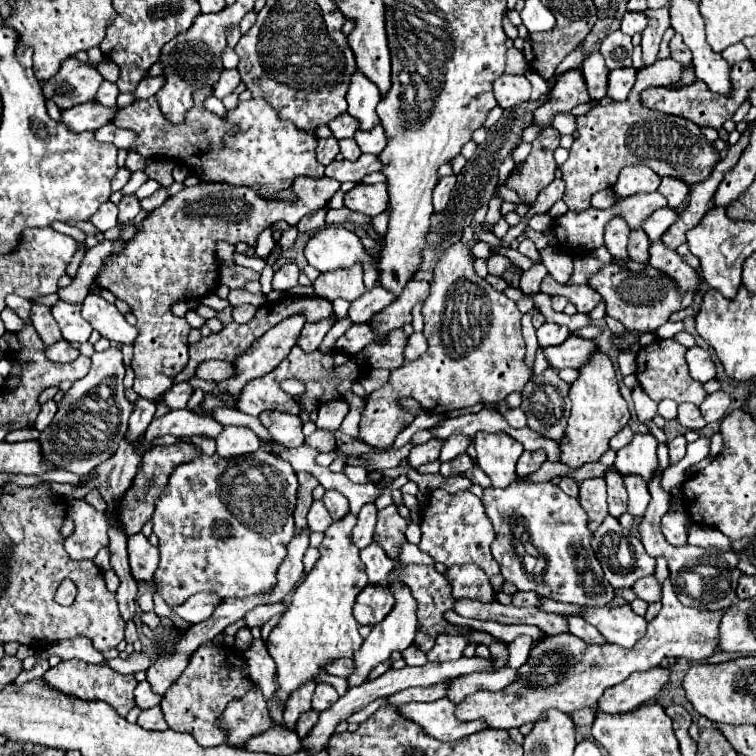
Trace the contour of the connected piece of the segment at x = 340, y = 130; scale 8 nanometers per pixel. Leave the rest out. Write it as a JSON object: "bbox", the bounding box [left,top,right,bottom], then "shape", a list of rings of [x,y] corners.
{"bbox":[328,113,358,139],"shape":[[[344,113],[336,119],[332,119],[328,127],[330,127],[330,131],[334,133],[336,139],[346,139],[346,137],[354,137],[354,133],[358,129],[358,121],[352,119],[348,113]]]}

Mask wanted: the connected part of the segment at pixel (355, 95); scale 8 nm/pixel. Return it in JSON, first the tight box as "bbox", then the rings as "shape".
{"bbox":[346,71,380,131],"shape":[[[360,71],[352,75],[352,85],[346,99],[348,113],[360,121],[360,131],[368,131],[380,123],[380,117],[376,113],[376,105],[380,103],[380,91]]]}

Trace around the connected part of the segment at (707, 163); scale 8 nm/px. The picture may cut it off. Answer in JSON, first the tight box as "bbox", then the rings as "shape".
{"bbox":[560,59,720,211],"shape":[[[660,59],[654,65],[636,73],[636,83],[624,103],[608,103],[592,109],[586,115],[576,119],[578,123],[578,139],[570,147],[570,157],[564,165],[560,165],[562,179],[566,183],[564,203],[570,211],[584,211],[590,207],[590,197],[596,191],[610,189],[622,167],[626,165],[646,165],[660,177],[676,177],[686,185],[696,185],[712,173],[714,165],[720,161],[718,151],[712,143],[702,135],[700,127],[688,119],[658,113],[642,105],[640,93],[646,87],[669,86],[680,82],[684,73],[684,65],[678,61]]]}

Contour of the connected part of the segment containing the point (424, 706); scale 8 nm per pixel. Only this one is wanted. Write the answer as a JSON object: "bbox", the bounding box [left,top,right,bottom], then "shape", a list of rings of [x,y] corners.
{"bbox":[396,699,486,741],"shape":[[[438,699],[432,703],[402,703],[396,705],[396,711],[404,715],[404,719],[410,719],[412,723],[420,725],[424,733],[438,741],[458,741],[462,737],[468,737],[476,731],[486,729],[482,721],[472,723],[460,723],[454,717],[454,703],[448,699]]]}

